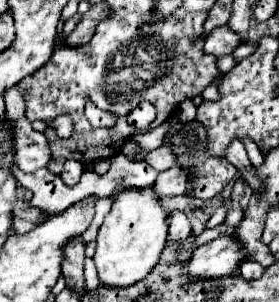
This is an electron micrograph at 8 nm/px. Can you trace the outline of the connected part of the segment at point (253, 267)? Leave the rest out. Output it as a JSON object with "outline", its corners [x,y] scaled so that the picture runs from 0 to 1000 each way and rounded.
{"outline":[[[871,868],[864,874],[864,887],[857,887],[857,901],[864,901],[864,914],[878,921],[878,927],[907,927],[907,921],[928,921],[935,907],[943,907],[943,881],[935,874],[921,874],[921,868]]]}

